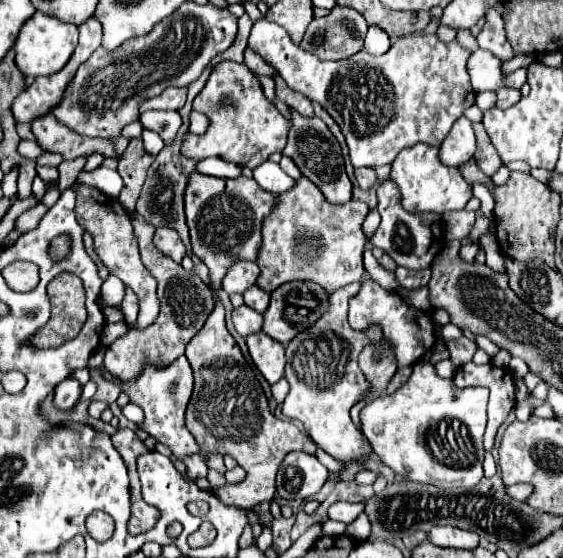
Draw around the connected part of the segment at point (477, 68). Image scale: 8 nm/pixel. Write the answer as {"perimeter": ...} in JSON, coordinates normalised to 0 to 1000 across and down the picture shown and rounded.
{"perimeter":[[[845,90],[831,108],[835,143],[845,165],[885,165],[888,158],[927,158],[936,147],[938,120],[908,133],[892,129],[892,108],[867,90]]]}

